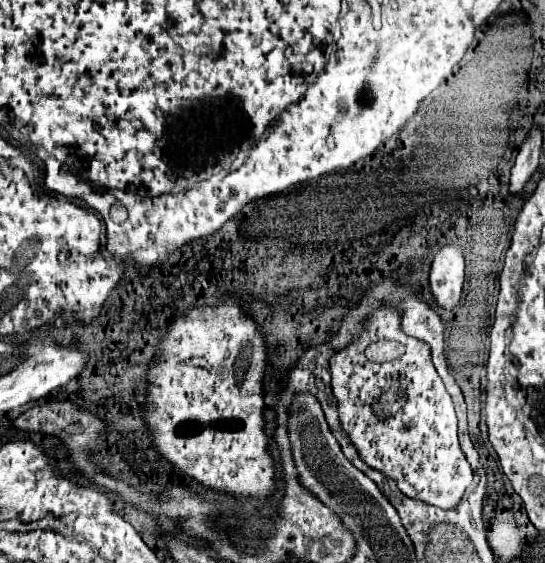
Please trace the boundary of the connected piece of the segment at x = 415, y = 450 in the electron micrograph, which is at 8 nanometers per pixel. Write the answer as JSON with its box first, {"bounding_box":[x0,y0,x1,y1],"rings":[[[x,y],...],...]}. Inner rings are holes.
{"bounding_box":[330,305,472,509],"rings":[[[381,305],[368,315],[368,325],[366,325],[362,333],[352,341],[352,345],[348,345],[346,349],[338,351],[338,353],[330,359],[332,393],[336,395],[336,399],[340,401],[340,419],[342,419],[342,425],[344,425],[344,429],[346,429],[346,433],[350,435],[352,443],[358,447],[360,457],[362,457],[370,467],[374,467],[374,469],[378,469],[378,471],[390,475],[390,477],[396,481],[398,489],[400,489],[406,497],[420,499],[420,501],[424,501],[424,503],[430,503],[430,505],[436,505],[436,507],[442,507],[442,509],[450,509],[456,501],[462,499],[466,487],[470,485],[470,481],[472,481],[472,469],[470,469],[470,465],[468,465],[468,461],[466,461],[466,457],[464,457],[464,453],[462,453],[462,449],[460,449],[460,445],[458,445],[456,413],[454,413],[454,407],[452,407],[452,399],[450,399],[450,395],[446,393],[444,383],[442,383],[440,375],[436,373],[436,369],[434,369],[434,365],[432,365],[430,347],[428,347],[424,341],[418,341],[418,339],[412,339],[412,337],[404,335],[404,333],[398,329],[398,321],[400,321],[400,311],[396,311],[395,307],[392,306]],[[374,339],[392,339],[392,341],[398,341],[398,343],[402,343],[402,345],[406,347],[406,351],[404,351],[404,355],[402,355],[398,361],[372,363],[372,361],[366,359],[364,351],[366,351],[366,347],[368,347],[370,343],[375,342]]]}

